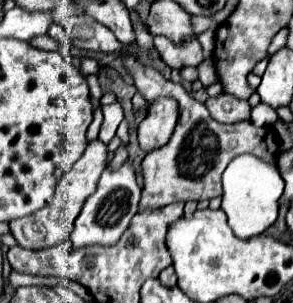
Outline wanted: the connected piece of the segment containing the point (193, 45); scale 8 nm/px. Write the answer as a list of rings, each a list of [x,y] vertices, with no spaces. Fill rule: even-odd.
[[[155,36],[153,42],[161,58],[171,68],[181,70],[183,66],[197,66],[199,62],[203,62],[203,52],[197,40],[191,40],[189,44],[173,44],[167,36]]]

